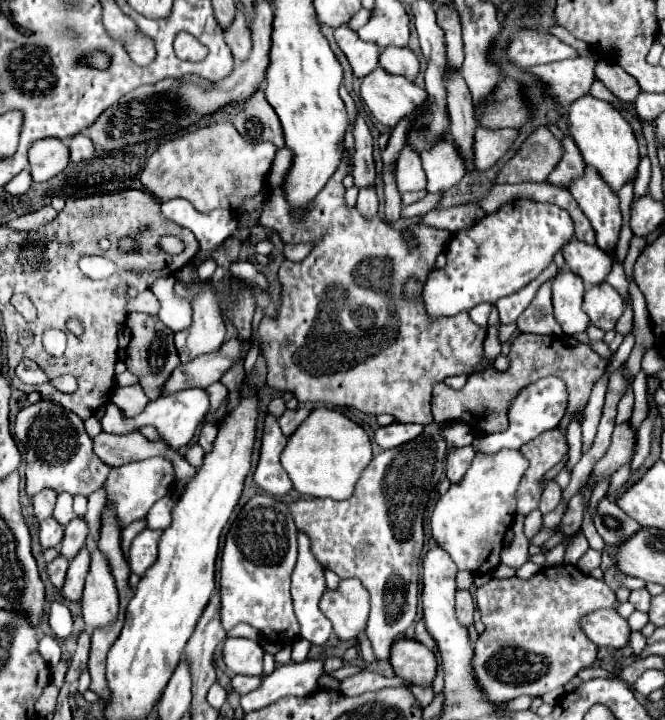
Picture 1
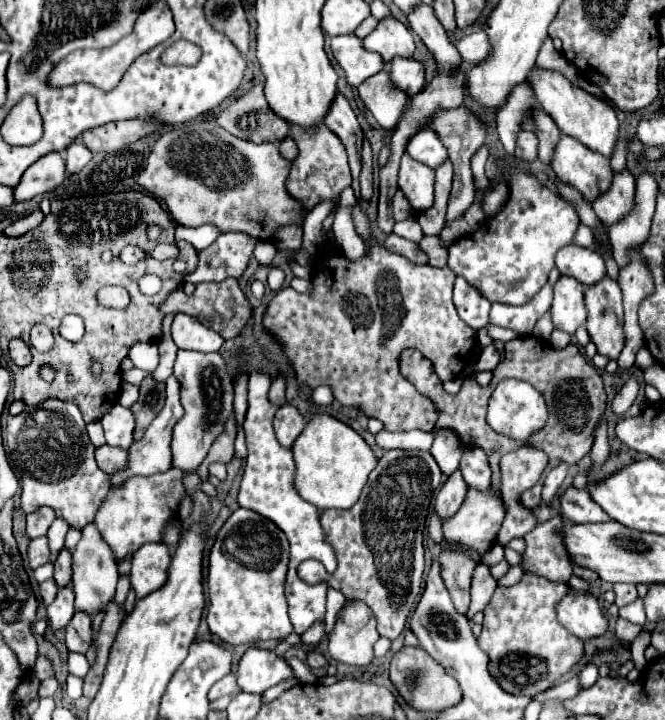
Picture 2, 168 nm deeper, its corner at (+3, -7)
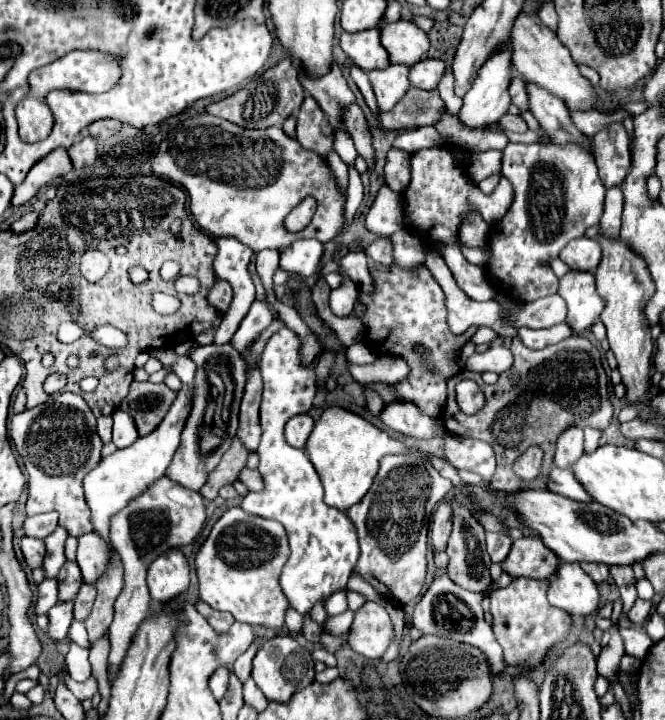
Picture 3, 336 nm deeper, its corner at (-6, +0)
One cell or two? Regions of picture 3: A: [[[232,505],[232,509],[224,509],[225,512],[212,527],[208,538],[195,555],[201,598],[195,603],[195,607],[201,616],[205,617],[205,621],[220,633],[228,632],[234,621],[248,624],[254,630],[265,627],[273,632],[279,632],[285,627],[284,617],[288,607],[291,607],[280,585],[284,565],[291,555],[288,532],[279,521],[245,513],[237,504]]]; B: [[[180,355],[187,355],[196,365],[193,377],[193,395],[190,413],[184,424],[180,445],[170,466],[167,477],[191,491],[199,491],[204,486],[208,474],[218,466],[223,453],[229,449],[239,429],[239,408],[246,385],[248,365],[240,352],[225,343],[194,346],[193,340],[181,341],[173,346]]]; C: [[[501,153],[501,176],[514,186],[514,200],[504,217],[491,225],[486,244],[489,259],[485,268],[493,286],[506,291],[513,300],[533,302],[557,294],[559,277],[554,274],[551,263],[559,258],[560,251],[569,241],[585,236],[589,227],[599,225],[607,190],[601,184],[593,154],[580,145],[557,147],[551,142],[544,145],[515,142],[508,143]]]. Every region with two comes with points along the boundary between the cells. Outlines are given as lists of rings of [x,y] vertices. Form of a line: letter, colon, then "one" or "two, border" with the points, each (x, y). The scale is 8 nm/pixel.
A: two, border (200, 600), (203, 600), (215, 609), (228, 612), (235, 620)
B: one
C: one

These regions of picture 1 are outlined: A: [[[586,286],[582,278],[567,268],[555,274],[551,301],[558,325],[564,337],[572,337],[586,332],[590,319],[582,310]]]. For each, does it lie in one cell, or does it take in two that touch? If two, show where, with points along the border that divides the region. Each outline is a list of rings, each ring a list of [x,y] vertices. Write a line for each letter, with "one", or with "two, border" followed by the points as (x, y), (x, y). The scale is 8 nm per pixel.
A: one

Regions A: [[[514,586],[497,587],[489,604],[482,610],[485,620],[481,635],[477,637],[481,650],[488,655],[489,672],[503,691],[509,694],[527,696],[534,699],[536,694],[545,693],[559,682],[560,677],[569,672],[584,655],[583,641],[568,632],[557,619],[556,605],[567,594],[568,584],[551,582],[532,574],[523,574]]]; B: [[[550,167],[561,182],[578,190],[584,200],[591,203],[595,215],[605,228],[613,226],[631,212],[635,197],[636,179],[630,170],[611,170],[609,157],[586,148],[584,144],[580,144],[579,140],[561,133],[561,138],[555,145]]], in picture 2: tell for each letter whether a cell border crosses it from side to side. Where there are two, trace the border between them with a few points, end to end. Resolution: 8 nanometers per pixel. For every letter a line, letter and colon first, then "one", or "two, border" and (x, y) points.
A: one
B: two, border (614, 171), (609, 186), (591, 203)

